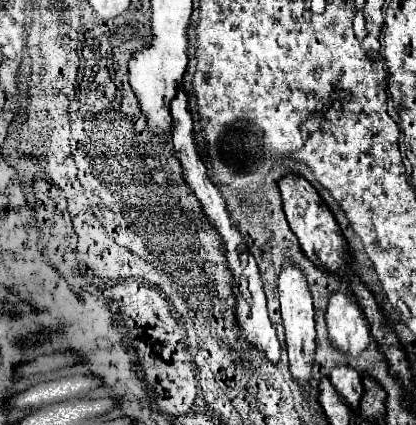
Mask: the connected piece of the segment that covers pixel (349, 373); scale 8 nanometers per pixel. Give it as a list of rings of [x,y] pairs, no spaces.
[[[343,364],[343,366],[335,366],[331,370],[331,382],[335,386],[335,390],[345,398],[345,402],[353,408],[359,406],[359,398],[363,394],[363,384],[361,384],[361,376],[355,368]]]

